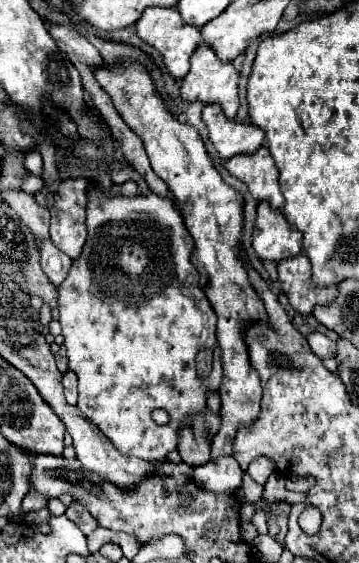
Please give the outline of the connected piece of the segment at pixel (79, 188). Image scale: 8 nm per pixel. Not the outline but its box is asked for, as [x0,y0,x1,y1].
[50,180,88,260]

